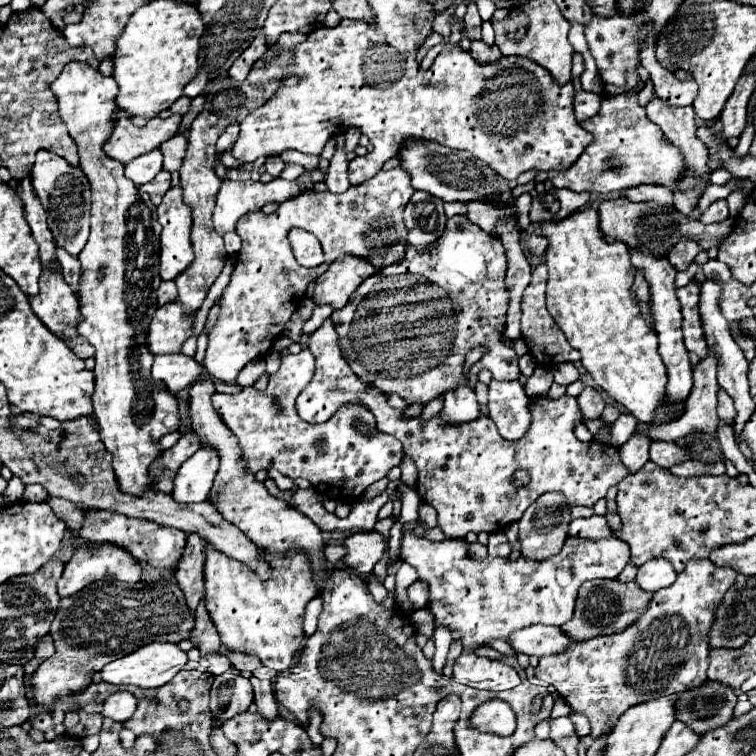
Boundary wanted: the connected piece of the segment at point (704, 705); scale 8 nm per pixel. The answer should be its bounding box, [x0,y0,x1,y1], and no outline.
[674,681,736,735]

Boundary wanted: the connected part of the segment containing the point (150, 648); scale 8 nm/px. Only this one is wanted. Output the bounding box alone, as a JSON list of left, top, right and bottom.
[100,643,188,689]

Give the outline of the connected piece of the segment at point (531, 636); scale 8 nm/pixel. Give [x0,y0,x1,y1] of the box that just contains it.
[508,625,568,655]

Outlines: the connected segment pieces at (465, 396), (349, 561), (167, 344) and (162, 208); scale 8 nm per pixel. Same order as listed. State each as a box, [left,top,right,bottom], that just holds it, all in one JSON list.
[[440,385,480,425],[342,531,386,575],[146,303,192,355],[158,187,194,281]]

